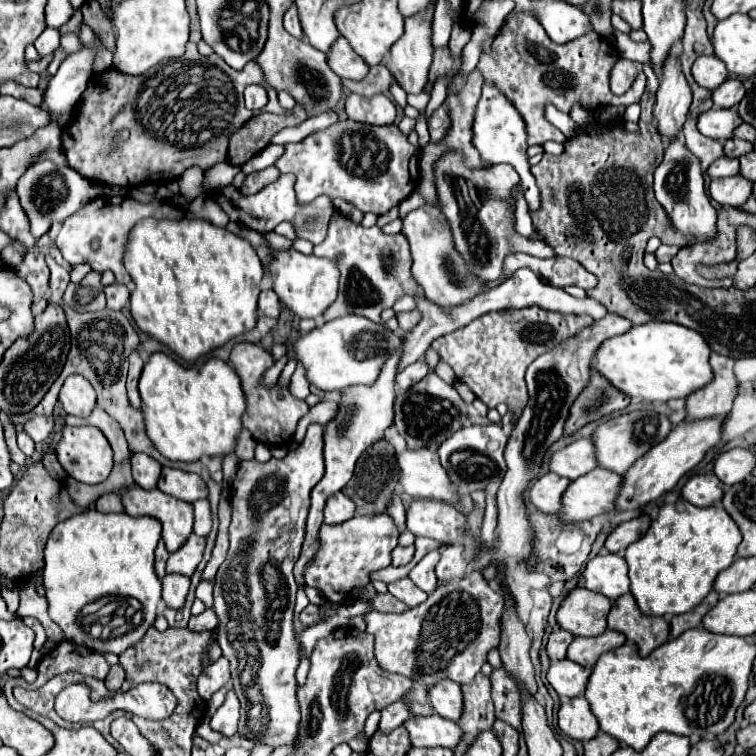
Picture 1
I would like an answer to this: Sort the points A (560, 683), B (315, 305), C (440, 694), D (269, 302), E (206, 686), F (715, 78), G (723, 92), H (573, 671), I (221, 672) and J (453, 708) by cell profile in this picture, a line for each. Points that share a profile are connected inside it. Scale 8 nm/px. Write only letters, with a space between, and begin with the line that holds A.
A H
B
C J
D
E I
F
G

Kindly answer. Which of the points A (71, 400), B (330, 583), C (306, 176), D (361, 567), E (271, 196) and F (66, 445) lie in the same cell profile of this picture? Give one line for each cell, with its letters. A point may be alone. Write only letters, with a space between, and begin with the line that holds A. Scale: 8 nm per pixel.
A
B D
C
E
F

